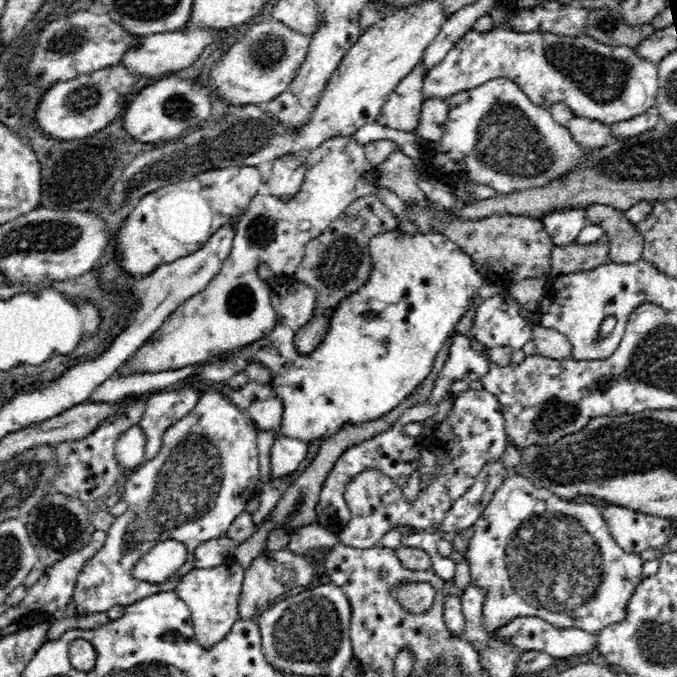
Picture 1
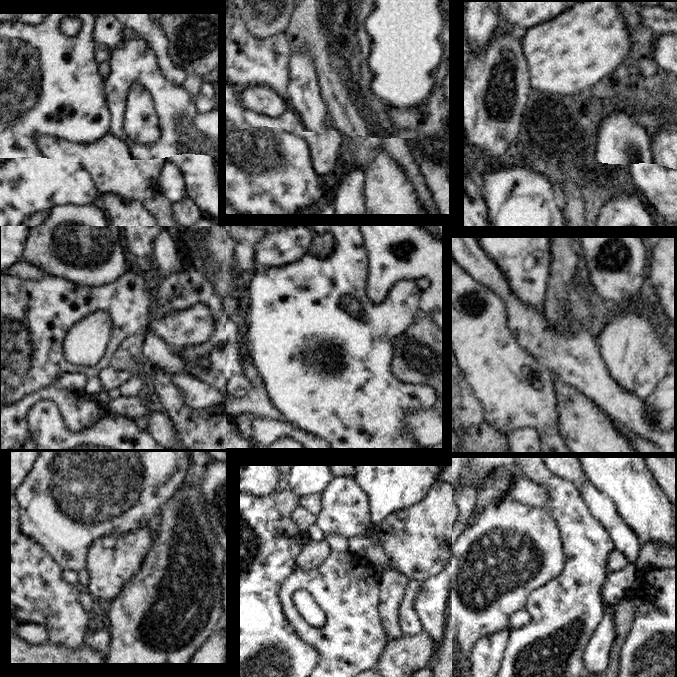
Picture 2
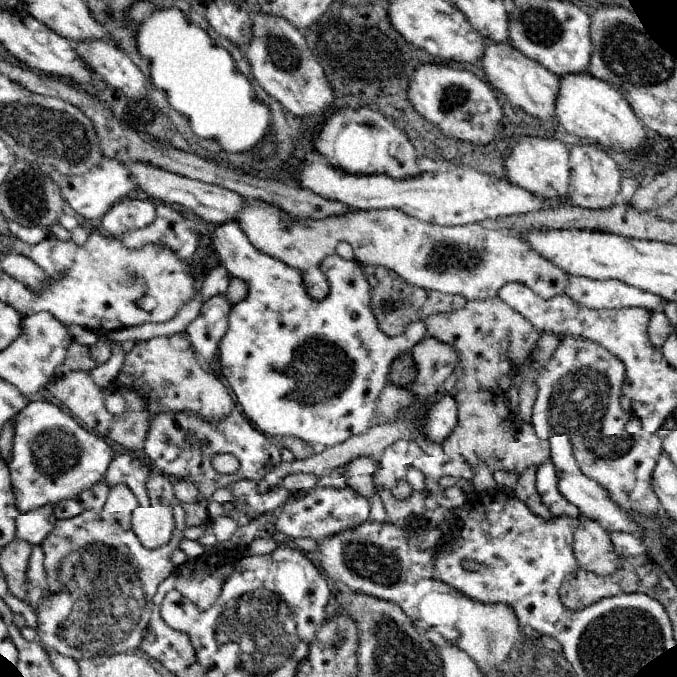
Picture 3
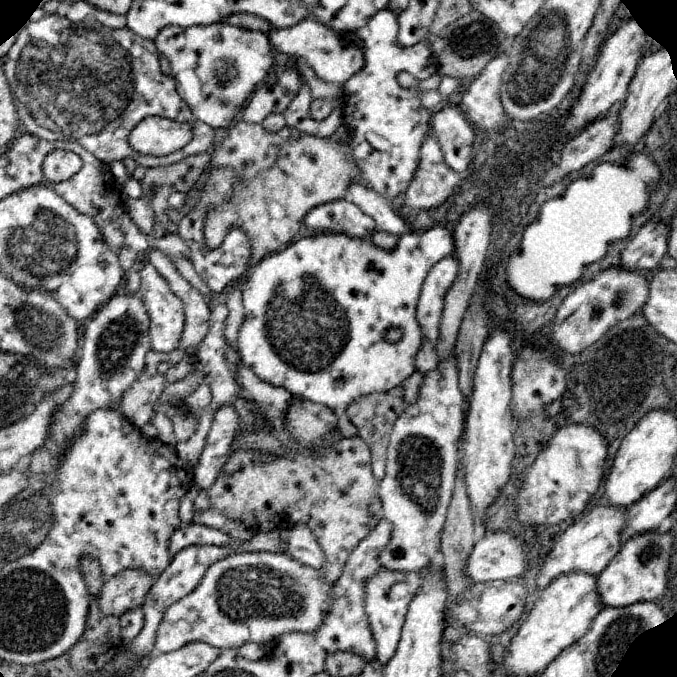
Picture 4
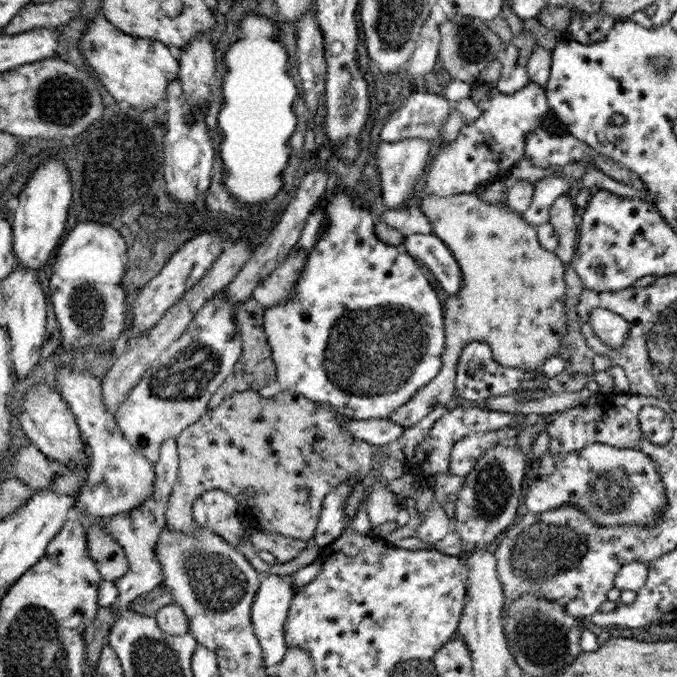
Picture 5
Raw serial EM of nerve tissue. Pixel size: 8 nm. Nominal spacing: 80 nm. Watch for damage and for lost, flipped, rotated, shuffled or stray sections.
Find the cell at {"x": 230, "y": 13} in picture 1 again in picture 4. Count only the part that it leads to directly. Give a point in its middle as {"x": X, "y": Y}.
{"x": 565, "y": 611}

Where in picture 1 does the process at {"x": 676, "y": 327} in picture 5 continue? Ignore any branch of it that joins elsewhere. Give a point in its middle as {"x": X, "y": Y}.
{"x": 449, "y": 676}

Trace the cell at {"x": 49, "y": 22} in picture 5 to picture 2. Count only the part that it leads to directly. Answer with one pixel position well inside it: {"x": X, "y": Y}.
{"x": 663, "y": 21}

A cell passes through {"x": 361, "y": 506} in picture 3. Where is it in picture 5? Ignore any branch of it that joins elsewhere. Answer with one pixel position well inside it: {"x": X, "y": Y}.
{"x": 464, "y": 452}

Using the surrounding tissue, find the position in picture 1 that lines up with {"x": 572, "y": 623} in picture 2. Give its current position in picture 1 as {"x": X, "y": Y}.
{"x": 554, "y": 58}

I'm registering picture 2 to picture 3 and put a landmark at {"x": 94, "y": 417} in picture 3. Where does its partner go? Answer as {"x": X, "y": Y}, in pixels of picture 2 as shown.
{"x": 135, "y": 239}

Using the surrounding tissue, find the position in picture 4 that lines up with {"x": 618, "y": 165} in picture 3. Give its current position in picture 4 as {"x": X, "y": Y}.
{"x": 517, "y": 631}

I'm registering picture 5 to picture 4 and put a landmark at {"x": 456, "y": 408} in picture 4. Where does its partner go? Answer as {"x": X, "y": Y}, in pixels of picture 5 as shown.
{"x": 206, "y": 300}

